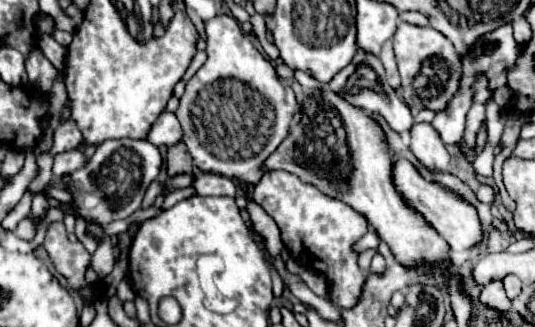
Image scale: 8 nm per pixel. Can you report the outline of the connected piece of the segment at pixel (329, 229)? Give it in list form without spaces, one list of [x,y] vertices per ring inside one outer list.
[[[283,170],[263,174],[263,178],[253,186],[251,198],[277,222],[281,240],[291,258],[299,260],[305,268],[327,276],[331,282],[331,302],[337,308],[353,308],[361,298],[363,282],[367,280],[367,274],[357,264],[359,252],[353,250],[353,246],[363,234],[367,234],[367,220],[347,204],[327,198],[315,186],[303,184],[299,178]]]

